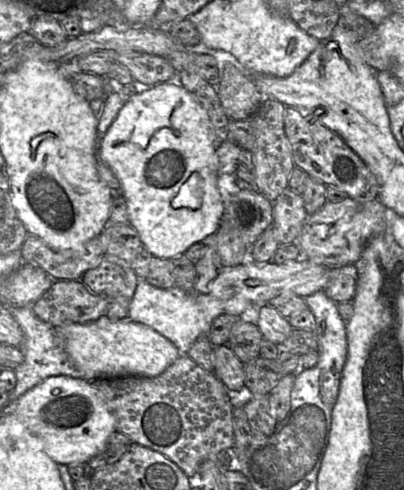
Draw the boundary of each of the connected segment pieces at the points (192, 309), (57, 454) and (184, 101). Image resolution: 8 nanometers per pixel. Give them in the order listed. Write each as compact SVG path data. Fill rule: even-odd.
M145 279L138 281L134 295L130 300L128 317L134 322L153 328L170 340L181 355L187 355L198 337L208 335L211 324L211 321L206 318L196 294L188 293L176 285L168 289L161 289Z
M52 376L28 390L15 401L2 409L13 413L24 426L44 442L47 455L57 464L87 464L105 449L110 435L116 431L115 418L104 401L98 396L90 381L70 376Z
M168 81L151 86L148 89L135 92L120 109L116 118L106 131L101 135L99 143L99 157L115 174L119 180L123 196L127 205L129 224L137 231L145 249L154 257L163 259L173 259L183 255L183 253L194 243L202 242L209 236L216 233L224 213L224 204L218 188L218 161L217 161L217 139L214 128L210 122L206 110L199 104L194 96L188 92L178 81ZM173 131L180 132L177 137Z

